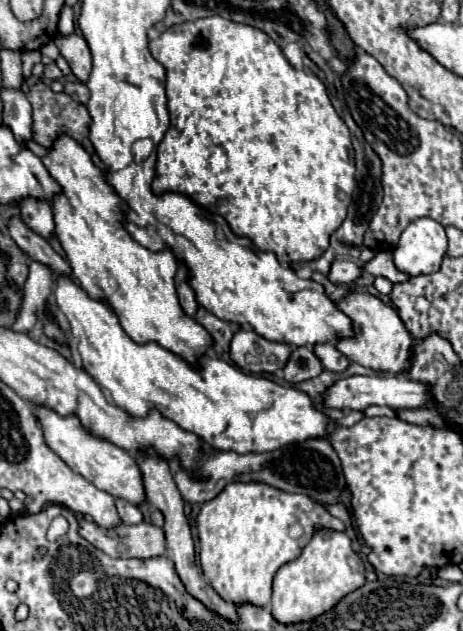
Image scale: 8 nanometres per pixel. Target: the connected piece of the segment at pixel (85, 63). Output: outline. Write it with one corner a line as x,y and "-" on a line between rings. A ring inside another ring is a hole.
68,34
68,36
56,36
54,38
60,54
68,60
74,76
80,82
88,82
88,76
92,72
92,56
88,50
88,44
82,36
76,34

